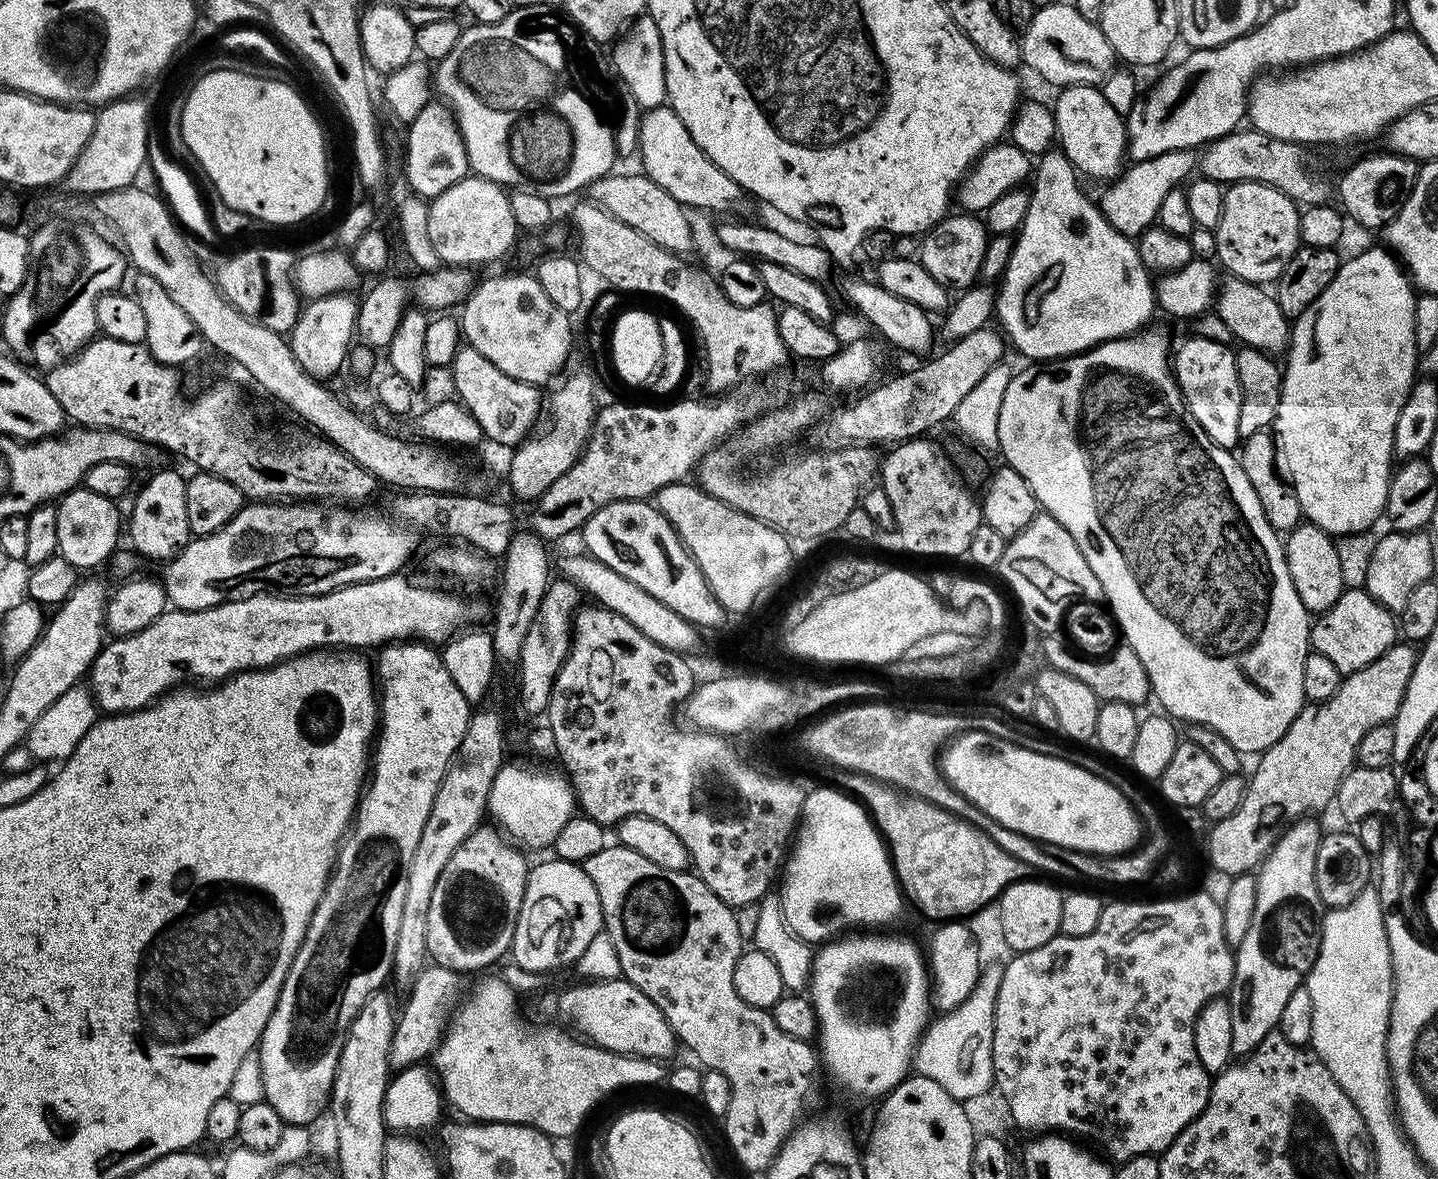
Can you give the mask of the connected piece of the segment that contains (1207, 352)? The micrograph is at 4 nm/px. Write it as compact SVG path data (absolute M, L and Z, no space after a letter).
M1193 334L1189 340L1184 340L1180 344L1180 349L1174 352L1174 371L1176 373L1176 384L1180 388L1180 393L1184 395L1184 401L1188 407L1188 412L1194 414L1198 426L1206 430L1206 434L1212 439L1213 444L1219 448L1235 449L1241 443L1242 437L1238 430L1238 418L1242 415L1242 386L1238 382L1238 366L1236 365L1235 351L1216 338L1209 338L1199 334Z

